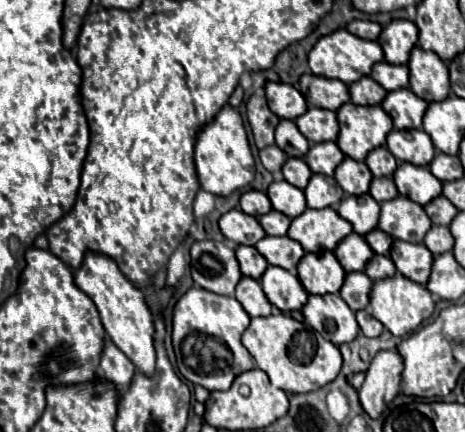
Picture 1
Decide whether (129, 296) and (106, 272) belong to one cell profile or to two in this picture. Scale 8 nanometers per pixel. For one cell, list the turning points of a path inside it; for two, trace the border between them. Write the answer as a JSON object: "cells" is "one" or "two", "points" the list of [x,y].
{"cells":"one","points":[[116,287]]}

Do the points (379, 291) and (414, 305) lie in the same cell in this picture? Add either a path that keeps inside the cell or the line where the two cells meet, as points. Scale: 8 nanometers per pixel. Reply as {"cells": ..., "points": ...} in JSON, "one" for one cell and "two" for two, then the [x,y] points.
{"cells":"one","points":[[395,308]]}

